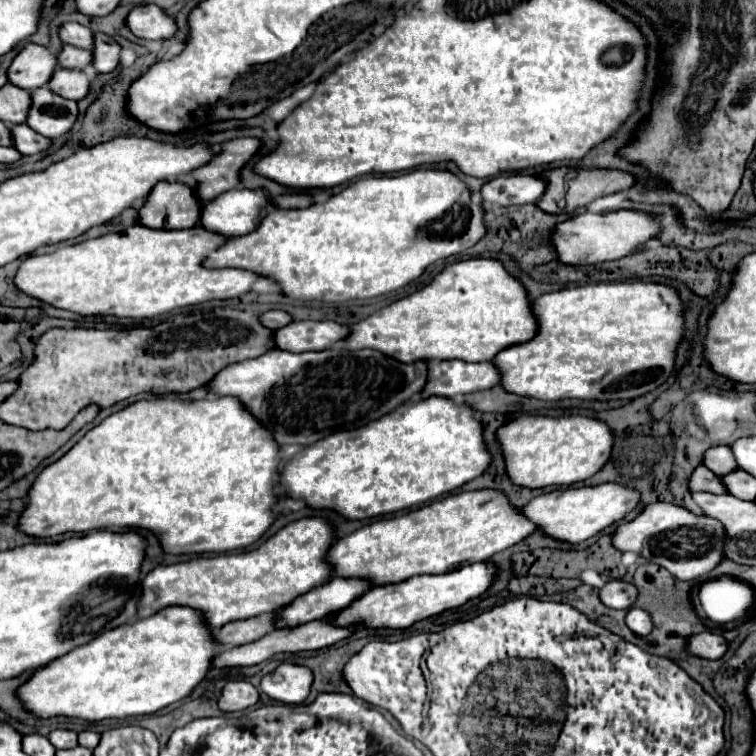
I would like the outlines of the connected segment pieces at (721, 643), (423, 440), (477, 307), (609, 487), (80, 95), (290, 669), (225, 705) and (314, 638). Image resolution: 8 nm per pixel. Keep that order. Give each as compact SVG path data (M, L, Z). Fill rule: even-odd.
M698 633L688 641L688 651L704 659L722 659L728 651L728 641L718 633Z
M426 397L426 399L420 399L418 403L404 403L400 407L396 407L392 413L384 415L382 419L376 419L374 423L366 423L354 431L342 431L342 433L334 433L334 435L328 435L326 439L320 439L318 443L310 445L310 447L304 447L298 455L294 455L290 459L290 463L284 465L282 469L282 481L284 481L284 487L286 487L286 495L290 497L302 497L310 507L314 509L334 509L338 513L342 513L344 517L348 519L368 519L368 517L378 517L378 515L386 515L386 513L394 513L394 511L402 511L402 509L410 509L410 507L416 507L416 505L422 505L430 499L436 499L438 495L442 493L448 493L448 491L454 491L458 487L462 487L464 483L480 477L492 463L492 453L484 441L484 425L482 421L476 419L476 411L474 407L470 407L468 403L454 403L452 399L448 397Z
M466 259L448 265L434 277L424 289L372 313L364 321L352 325L352 333L346 339L346 349L376 349L402 363L414 363L418 359L462 359L462 361L492 361L502 349L526 343L538 333L538 319L532 313L528 289L514 275L508 273L500 259Z
M600 483L600 485L586 485L586 487L568 487L568 489L554 489L550 493L534 497L526 507L522 507L524 515L532 519L540 531L546 535L566 541L566 543L582 543L608 525L624 519L630 511L634 511L640 503L640 491L634 487L622 487L620 483Z
M58 67L54 71L48 85L54 93L62 95L64 99L74 99L74 101L84 99L90 89L90 81L82 71L70 71L70 69L62 69L62 67Z
M282 663L272 673L268 673L262 679L262 691L288 705L300 705L310 693L314 675L310 675L310 667L306 665L294 665L294 663Z
M230 681L222 689L222 695L218 699L218 705L222 711L232 713L232 711L242 711L258 701L258 691L252 683L248 681Z
M328 617L318 619L318 621L310 621L310 623L302 623L298 627L284 627L284 629L276 629L270 635L264 635L262 639L242 645L242 647L234 647L230 651L222 651L220 655L216 655L214 659L214 667L234 667L234 665L256 665L262 663L264 659L272 657L274 653L282 653L282 651L312 651L312 649L322 649L322 647L330 647L346 637L350 637L356 631L356 625L334 625Z

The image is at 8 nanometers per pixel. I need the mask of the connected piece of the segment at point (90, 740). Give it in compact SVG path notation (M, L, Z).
M82 731L82 733L78 735L78 741L80 741L80 745L82 745L82 747L94 749L94 747L98 745L98 741L100 741L100 735L98 735L98 733L94 733L94 731Z

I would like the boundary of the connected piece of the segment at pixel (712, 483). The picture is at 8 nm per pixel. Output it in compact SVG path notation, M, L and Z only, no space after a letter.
M706 465L696 467L696 471L692 473L692 479L690 479L690 489L692 491L708 491L708 493L716 493L716 495L726 493L726 487L722 487L720 477L710 473L710 469Z

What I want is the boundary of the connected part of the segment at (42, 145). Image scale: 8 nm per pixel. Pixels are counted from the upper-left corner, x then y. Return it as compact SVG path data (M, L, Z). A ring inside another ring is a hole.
M26 123L22 125L12 125L12 137L14 137L14 147L22 153L22 155L34 155L34 153L42 153L48 151L52 147L52 141L46 139L44 135L34 133L32 127L28 127Z

